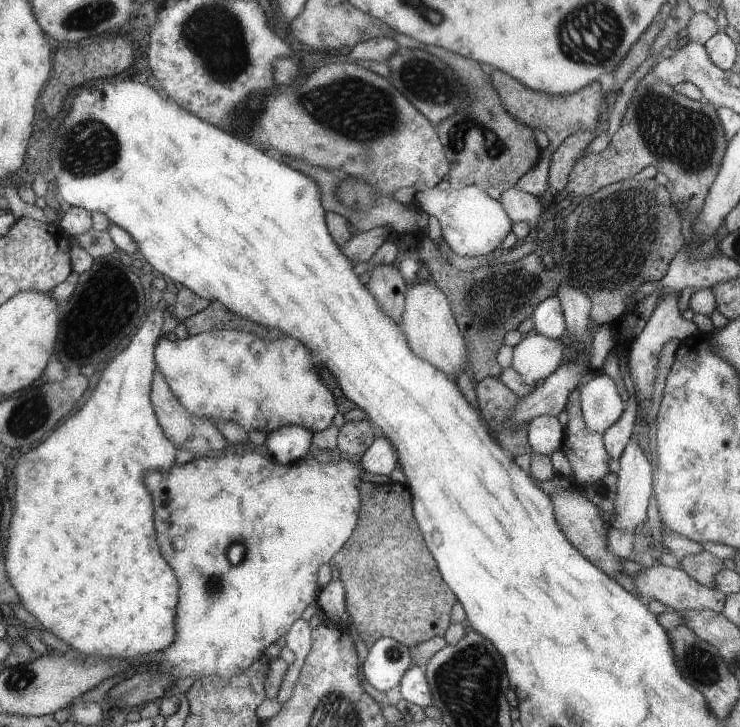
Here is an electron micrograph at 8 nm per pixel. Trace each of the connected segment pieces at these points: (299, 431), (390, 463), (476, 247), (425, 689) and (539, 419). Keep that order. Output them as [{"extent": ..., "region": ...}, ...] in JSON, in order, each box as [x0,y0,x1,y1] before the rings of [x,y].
[{"extent":[266,425,313,464],"region":[[[286,425],[267,434],[266,448],[280,464],[297,463],[309,454],[313,434],[303,426]]]},{"extent":[362,435,398,476],"region":[[[384,435],[374,439],[372,446],[362,456],[364,470],[372,474],[389,476],[398,463],[396,449]]]},{"extent":[414,185,512,257],"region":[[[468,185],[461,189],[438,189],[432,187],[427,191],[415,194],[414,203],[426,211],[430,217],[436,217],[441,224],[441,236],[448,246],[461,257],[481,257],[500,246],[500,242],[508,236],[512,221],[509,213],[502,208],[502,203],[476,185]]]},{"extent":[399,663,433,709],"region":[[[413,663],[408,667],[399,684],[402,698],[410,704],[421,706],[423,709],[431,705],[433,694],[424,668]]]},{"extent":[528,415,565,456],"region":[[[540,415],[534,417],[528,424],[529,445],[532,452],[552,456],[563,448],[565,441],[563,429],[558,417]]]}]

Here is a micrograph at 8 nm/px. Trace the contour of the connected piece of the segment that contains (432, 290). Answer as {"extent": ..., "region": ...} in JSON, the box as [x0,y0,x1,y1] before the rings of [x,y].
{"extent":[400,282,466,381],"region":[[[430,282],[409,284],[405,296],[405,312],[400,325],[410,348],[421,359],[430,361],[436,368],[444,371],[451,380],[456,381],[454,374],[458,374],[466,362],[466,342],[460,336],[460,330],[452,316],[448,300],[438,286]]]}

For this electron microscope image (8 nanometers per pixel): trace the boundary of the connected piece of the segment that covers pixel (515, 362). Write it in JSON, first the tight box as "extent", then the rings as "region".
{"extent":[511,332,566,387],"region":[[[531,332],[514,347],[511,367],[526,384],[536,387],[561,365],[566,345],[564,339],[551,339]]]}

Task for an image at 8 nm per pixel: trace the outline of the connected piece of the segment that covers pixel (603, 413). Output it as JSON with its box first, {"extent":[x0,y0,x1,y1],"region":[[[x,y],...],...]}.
{"extent":[578,373,626,433],"region":[[[606,373],[587,377],[578,386],[585,423],[594,432],[604,433],[625,412],[626,405],[614,380]]]}

